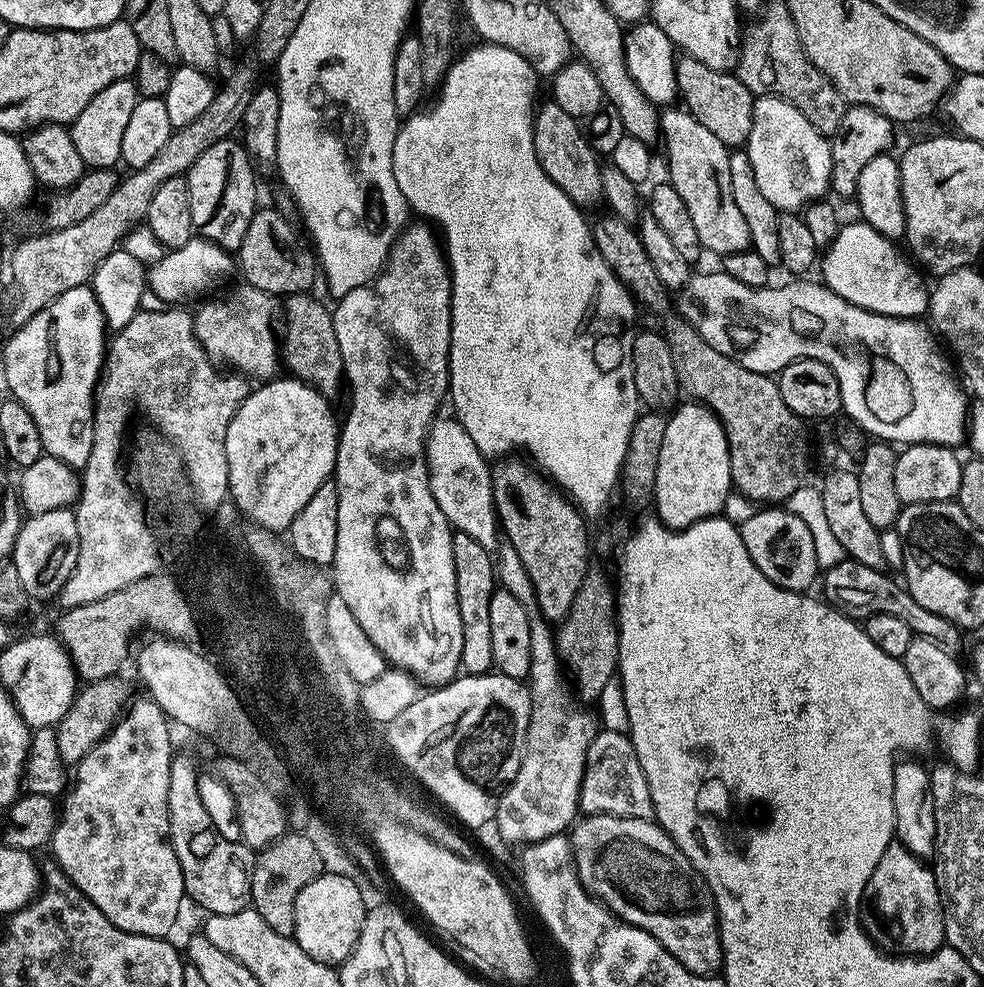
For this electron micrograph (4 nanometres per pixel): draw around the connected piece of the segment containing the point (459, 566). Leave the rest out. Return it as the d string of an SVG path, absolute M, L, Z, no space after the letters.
M453 531L452 549L454 550L454 582L456 583L456 597L458 598L458 614L462 614L462 654L460 668L469 676L481 676L483 672L493 671L492 655L494 650L490 643L490 598L497 591L498 577L494 556L489 549L482 546L482 542L474 542L470 534Z

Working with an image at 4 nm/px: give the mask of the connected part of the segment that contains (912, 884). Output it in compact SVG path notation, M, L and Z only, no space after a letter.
M893 842L886 846L886 850L882 850L882 858L878 858L878 866L874 866L874 874L870 874L864 887L860 902L860 927L878 947L892 954L939 953L945 947L944 904L936 885L936 873L904 844Z

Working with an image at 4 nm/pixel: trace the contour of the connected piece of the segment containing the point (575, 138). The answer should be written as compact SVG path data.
M547 102L535 109L532 118L532 141L536 156L540 160L542 170L581 210L588 210L591 204L601 203L603 197L602 178L600 177L601 161L598 153L592 148L589 137L582 131L579 119L562 110L560 105Z

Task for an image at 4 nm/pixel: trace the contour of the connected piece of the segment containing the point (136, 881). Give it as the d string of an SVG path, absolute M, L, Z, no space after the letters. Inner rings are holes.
M151 698L143 699L133 699L107 736L75 765L76 781L71 781L63 797L62 811L52 831L50 853L56 859L53 860L55 867L61 868L70 882L78 886L118 930L164 938L176 924L180 903L186 900L182 866L168 834L170 766L174 749L168 733L168 717Z

